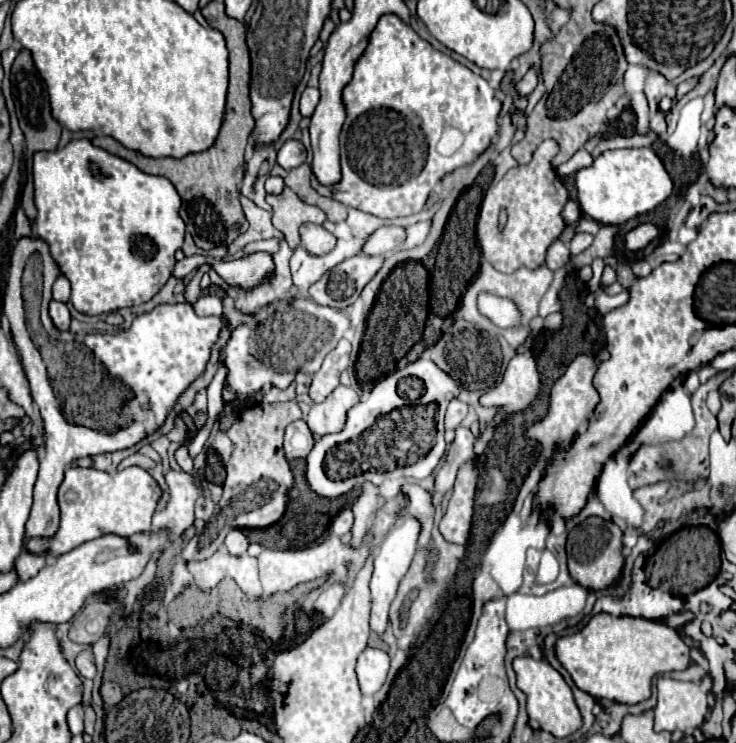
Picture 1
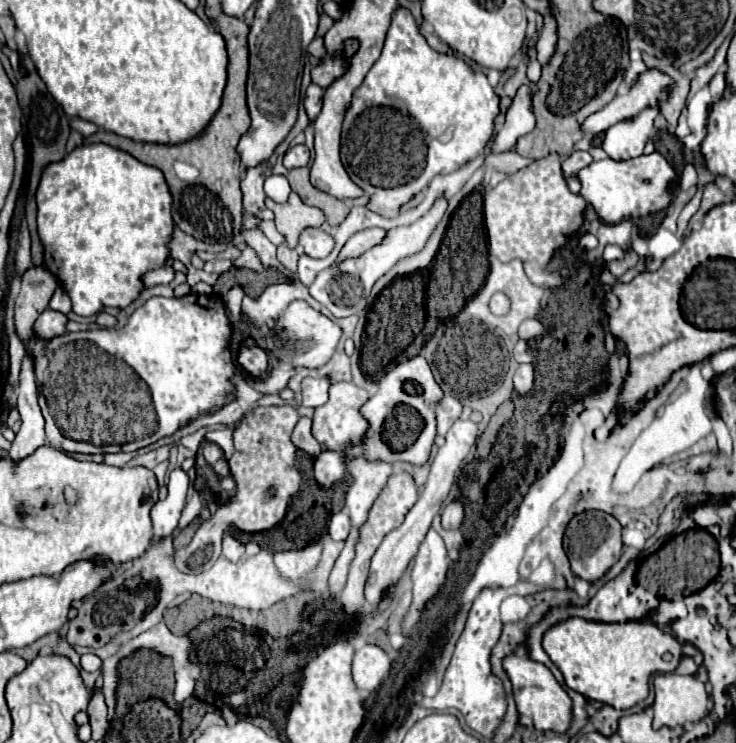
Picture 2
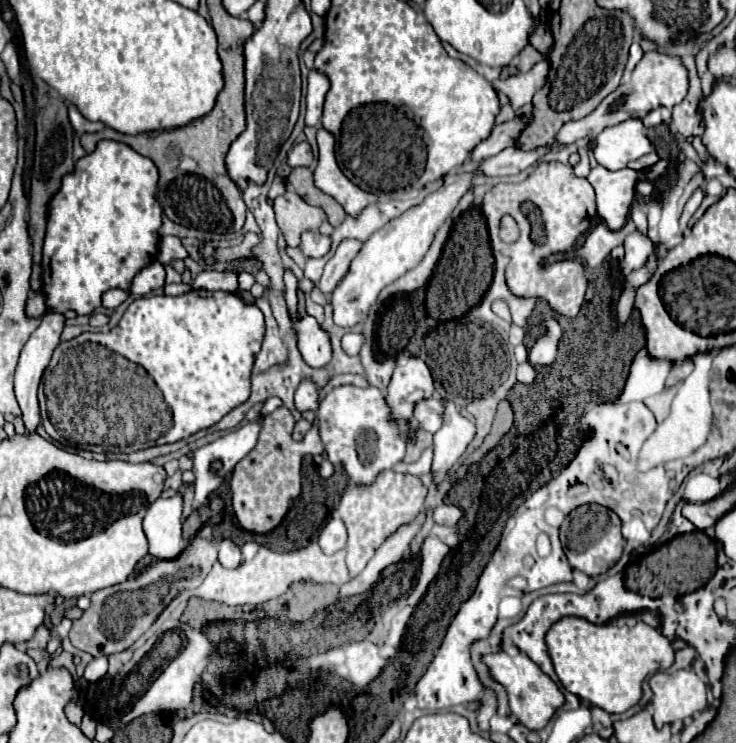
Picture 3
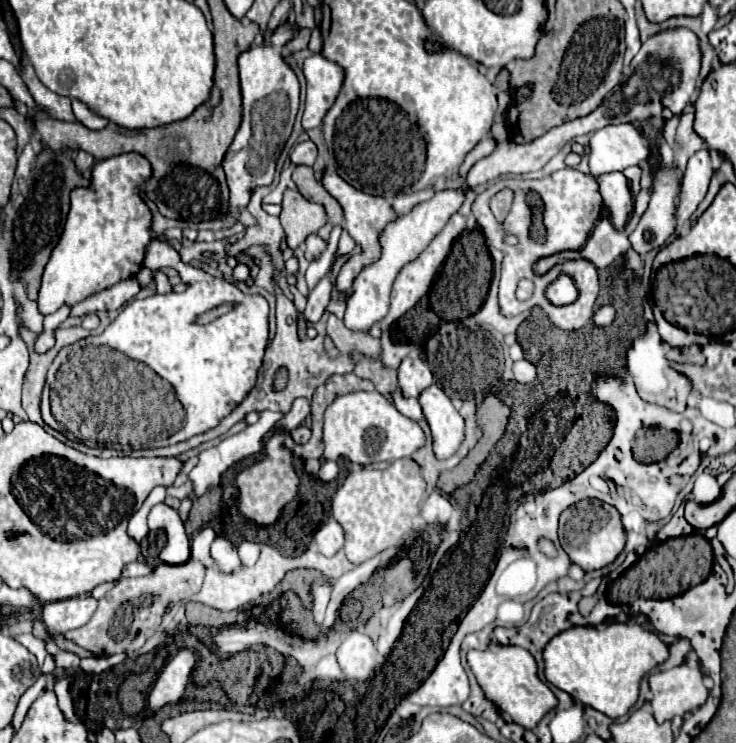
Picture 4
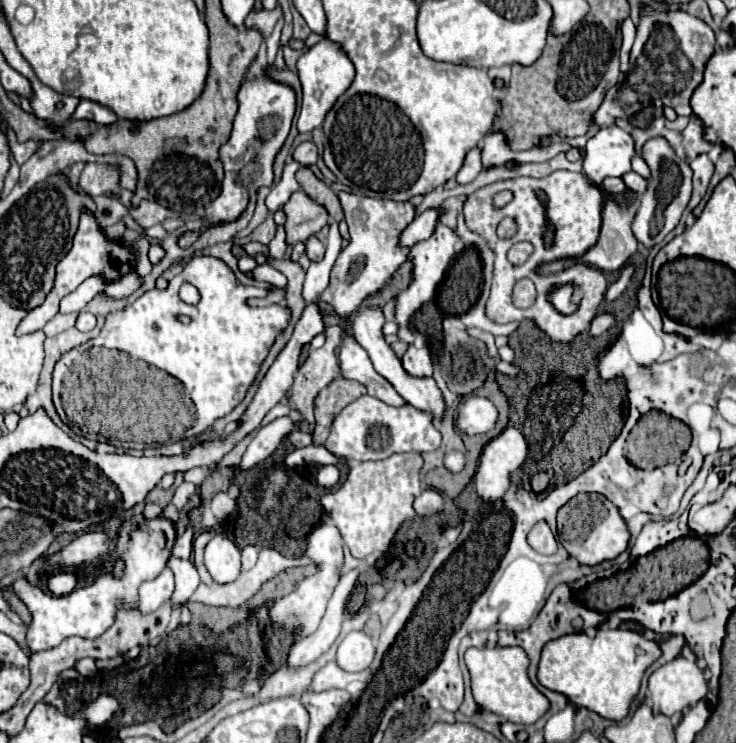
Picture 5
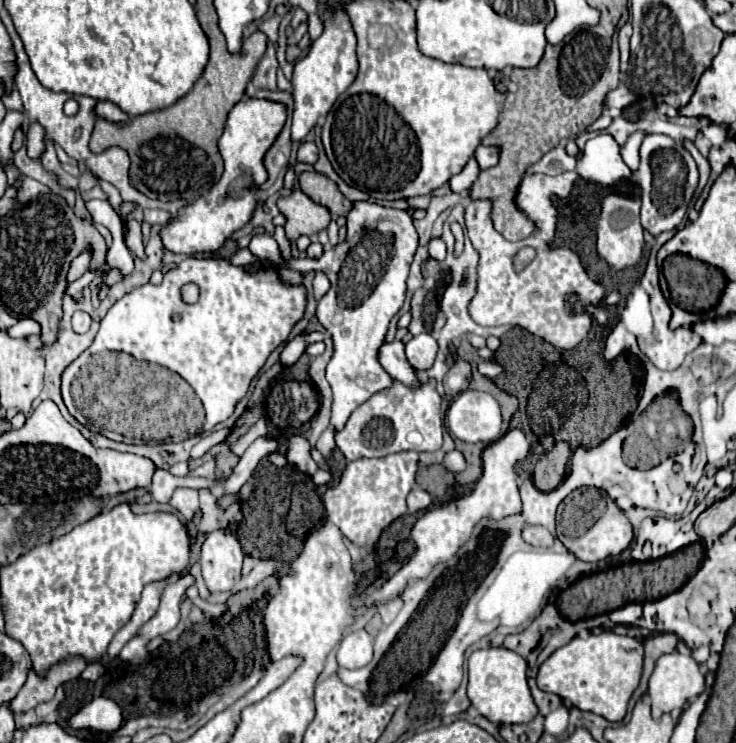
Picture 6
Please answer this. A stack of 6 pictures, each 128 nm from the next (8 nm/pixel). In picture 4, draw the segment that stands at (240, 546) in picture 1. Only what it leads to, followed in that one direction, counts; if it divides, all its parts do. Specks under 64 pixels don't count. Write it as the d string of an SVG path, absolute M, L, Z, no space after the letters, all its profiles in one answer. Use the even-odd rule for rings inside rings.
M216 538L210 546L210 556L214 558L216 566L220 568L220 572L228 574L228 572L234 572L238 566L240 566L240 558L238 558L238 552L236 548L226 540L226 538Z

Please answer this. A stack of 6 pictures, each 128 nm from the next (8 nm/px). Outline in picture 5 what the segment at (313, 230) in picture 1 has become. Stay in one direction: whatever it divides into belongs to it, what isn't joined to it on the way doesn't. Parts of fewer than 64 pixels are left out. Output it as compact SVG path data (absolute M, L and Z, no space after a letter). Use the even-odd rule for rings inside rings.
M310 236L310 238L306 240L306 254L308 254L308 258L310 258L312 262L322 260L322 258L324 258L324 244L322 244L316 236Z

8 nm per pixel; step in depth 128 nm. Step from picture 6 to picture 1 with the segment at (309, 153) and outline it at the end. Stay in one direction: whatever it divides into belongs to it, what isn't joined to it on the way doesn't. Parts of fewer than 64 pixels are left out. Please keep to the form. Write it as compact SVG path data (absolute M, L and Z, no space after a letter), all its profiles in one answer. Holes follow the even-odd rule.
M288 140L280 150L278 150L278 164L284 170L292 170L300 164L306 162L306 148L300 140Z

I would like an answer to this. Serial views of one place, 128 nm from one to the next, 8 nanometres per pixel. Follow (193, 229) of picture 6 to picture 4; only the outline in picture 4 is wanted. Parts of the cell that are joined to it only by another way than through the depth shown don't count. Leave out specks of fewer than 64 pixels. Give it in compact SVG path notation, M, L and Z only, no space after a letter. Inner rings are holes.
M284 24L270 38L264 38L260 46L252 46L238 58L242 88L242 124L222 160L230 188L230 208L244 208L254 188L272 184L276 160L286 140L290 138L298 114L300 84L292 68L284 62L282 48L288 40L294 38L294 32L294 26Z

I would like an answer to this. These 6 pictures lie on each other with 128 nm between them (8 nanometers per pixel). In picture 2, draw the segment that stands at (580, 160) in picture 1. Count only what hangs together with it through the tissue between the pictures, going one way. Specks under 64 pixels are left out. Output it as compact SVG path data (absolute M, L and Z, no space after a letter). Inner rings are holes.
M572 152L564 162L562 162L562 170L566 176L580 172L582 168L586 168L592 162L592 156L588 152Z

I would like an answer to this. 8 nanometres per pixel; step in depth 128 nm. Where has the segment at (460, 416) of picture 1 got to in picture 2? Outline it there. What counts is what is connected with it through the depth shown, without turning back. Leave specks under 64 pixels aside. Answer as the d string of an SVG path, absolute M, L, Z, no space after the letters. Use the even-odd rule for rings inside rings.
M444 396L444 400L436 402L436 432L438 436L444 436L452 422L460 418L462 414L462 404L456 396Z

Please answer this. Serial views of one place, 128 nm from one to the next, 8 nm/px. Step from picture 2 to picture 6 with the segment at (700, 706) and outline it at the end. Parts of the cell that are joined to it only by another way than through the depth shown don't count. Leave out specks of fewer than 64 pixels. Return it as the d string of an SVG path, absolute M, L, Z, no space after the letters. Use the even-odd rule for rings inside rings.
M670 652L658 658L650 676L648 696L652 700L652 716L658 720L664 712L684 708L704 690L704 674L692 656Z

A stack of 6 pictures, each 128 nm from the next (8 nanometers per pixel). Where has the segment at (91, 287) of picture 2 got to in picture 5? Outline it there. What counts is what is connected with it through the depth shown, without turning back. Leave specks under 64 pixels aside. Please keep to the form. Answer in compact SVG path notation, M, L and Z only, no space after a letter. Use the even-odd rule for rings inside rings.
M82 212L82 218L80 218L80 226L78 226L78 232L74 236L74 246L72 250L64 256L64 260L58 264L56 268L56 280L54 280L54 288L52 292L46 296L46 302L38 308L34 308L32 312L28 312L24 316L24 320L20 322L16 334L22 336L22 334L32 334L36 330L42 330L44 324L58 312L58 304L60 300L70 294L72 290L76 290L86 278L94 276L94 274L102 274L108 282L114 282L122 276L126 276L128 272L134 270L134 262L136 262L136 256L130 248L126 248L122 242L110 242L102 230L98 228L96 224L96 218L88 212Z

